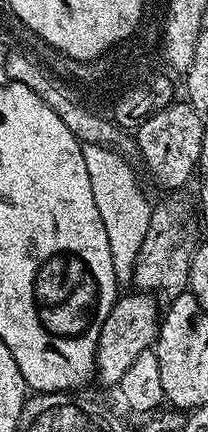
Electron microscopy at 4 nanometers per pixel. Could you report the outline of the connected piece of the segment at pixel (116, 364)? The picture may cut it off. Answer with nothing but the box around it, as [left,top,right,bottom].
[95,293,161,388]

